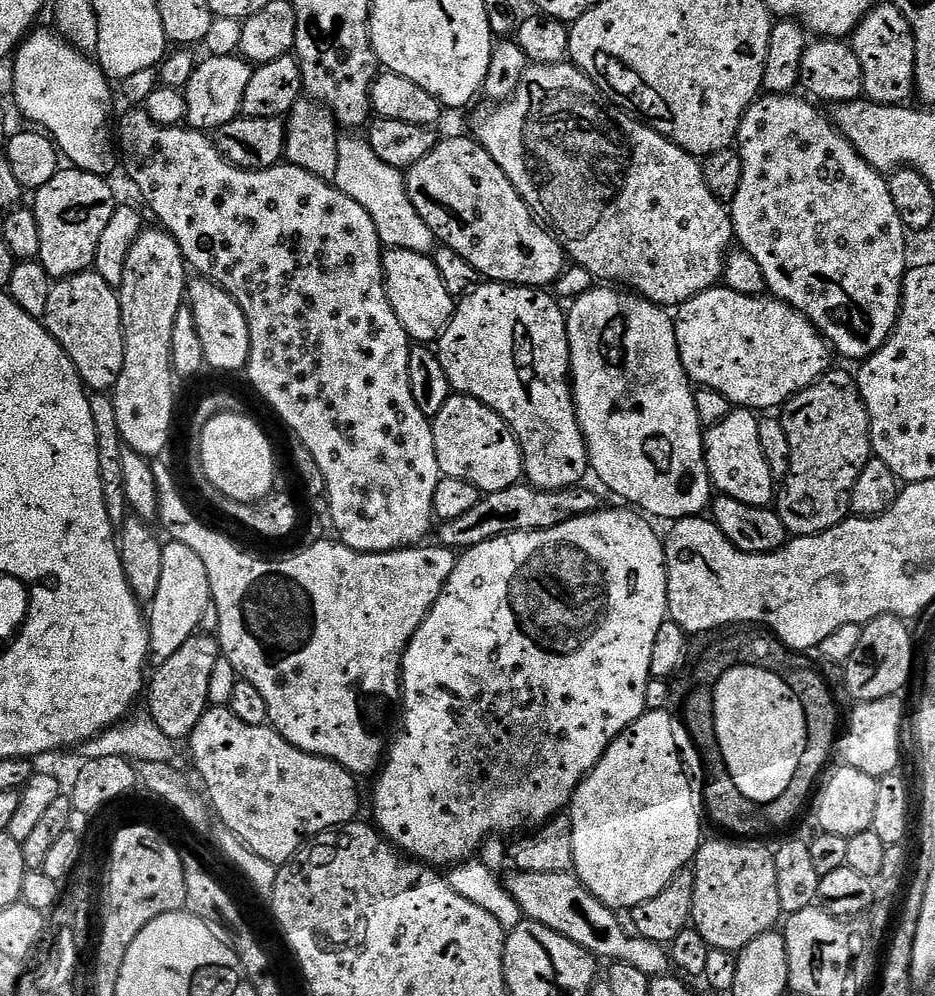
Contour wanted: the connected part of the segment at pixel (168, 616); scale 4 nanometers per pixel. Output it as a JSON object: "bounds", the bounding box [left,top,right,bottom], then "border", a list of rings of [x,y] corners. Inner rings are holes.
{"bounds":[147,542,212,665],"border":[[[175,542],[165,543],[162,547],[162,578],[158,581],[158,594],[150,602],[152,609],[147,609],[148,622],[148,655],[153,665],[166,662],[178,649],[197,635],[202,620],[202,610],[210,607],[212,591],[206,574],[206,566],[202,566],[202,558],[190,550],[190,546],[182,546]]]}

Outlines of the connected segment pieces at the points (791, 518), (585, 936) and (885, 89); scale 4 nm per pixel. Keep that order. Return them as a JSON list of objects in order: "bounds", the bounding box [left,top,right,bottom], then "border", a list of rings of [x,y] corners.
[{"bounds":[774,372,874,537],"border":[[[825,372],[819,380],[815,380],[810,387],[783,405],[778,419],[788,439],[790,458],[787,473],[783,477],[784,485],[781,488],[779,485],[774,496],[774,510],[793,537],[813,536],[838,526],[846,519],[846,512],[840,507],[849,503],[854,482],[858,482],[858,474],[862,474],[862,470],[874,456],[872,436],[868,432],[868,412],[860,399],[860,390],[856,387],[855,379],[844,372]]]},{"bounds":[503,870,670,977],"border":[[[512,870],[509,873],[508,877],[506,875],[503,877],[504,887],[507,888],[508,893],[514,898],[514,902],[518,904],[521,913],[527,919],[538,922],[542,926],[546,926],[550,930],[570,938],[570,942],[582,946],[597,958],[605,956],[608,962],[629,964],[630,966],[637,967],[638,970],[642,970],[642,973],[648,977],[663,976],[669,971],[670,956],[666,951],[665,945],[643,940],[642,937],[633,934],[631,931],[628,931],[629,933],[624,932],[619,918],[616,917],[619,915],[613,909],[607,908],[602,902],[598,902],[598,898],[594,898],[594,894],[590,894],[590,890],[586,890],[586,886],[572,872],[563,872],[562,874],[530,874],[529,872]]]},{"bounds":[850,2,916,105],"border":[[[884,2],[877,5],[864,16],[863,21],[853,32],[850,38],[850,46],[855,50],[855,56],[862,66],[863,95],[865,99],[871,100],[874,104],[892,105],[905,103],[908,96],[914,92],[915,76],[913,66],[916,64],[916,47],[913,46],[913,34],[906,22],[905,16],[895,6],[895,3]]]}]

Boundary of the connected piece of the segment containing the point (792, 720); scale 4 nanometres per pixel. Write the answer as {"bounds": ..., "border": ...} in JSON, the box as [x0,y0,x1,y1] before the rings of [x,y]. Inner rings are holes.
{"bounds":[710,664,806,804],"border":[[[754,664],[728,667],[732,668],[721,674],[710,695],[710,728],[714,733],[714,743],[740,793],[759,804],[769,804],[785,792],[794,778],[794,770],[798,770],[798,758],[802,758],[802,750],[806,750],[806,718],[785,677]]]}

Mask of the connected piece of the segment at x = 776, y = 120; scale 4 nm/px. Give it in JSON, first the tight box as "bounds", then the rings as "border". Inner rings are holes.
{"bounds":[730,94,906,362],"border":[[[764,94],[753,100],[752,105],[745,110],[744,117],[740,120],[738,133],[742,178],[736,197],[730,201],[730,219],[734,240],[743,251],[750,254],[750,258],[754,258],[754,262],[758,262],[758,266],[762,268],[767,291],[775,299],[789,304],[795,312],[802,313],[816,327],[816,331],[824,337],[835,355],[837,352],[840,356],[849,356],[850,359],[856,360],[855,362],[860,362],[878,351],[888,341],[888,335],[900,316],[900,293],[904,291],[906,271],[906,263],[904,264],[906,229],[894,206],[894,198],[890,198],[887,179],[876,169],[871,168],[829,121],[829,125],[824,121],[824,116],[815,108],[817,107],[815,103],[804,100],[799,100],[796,94]]]}

